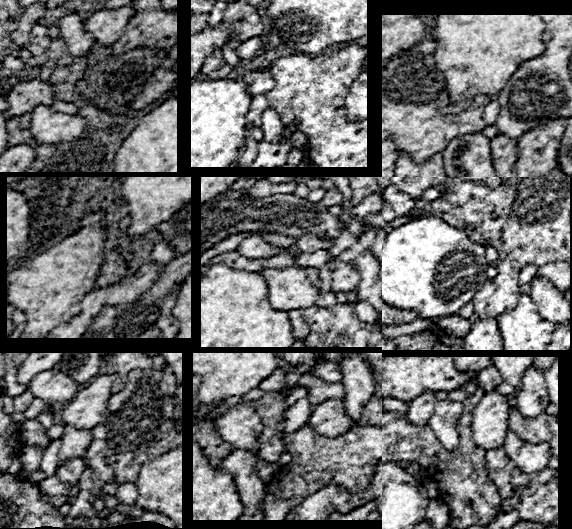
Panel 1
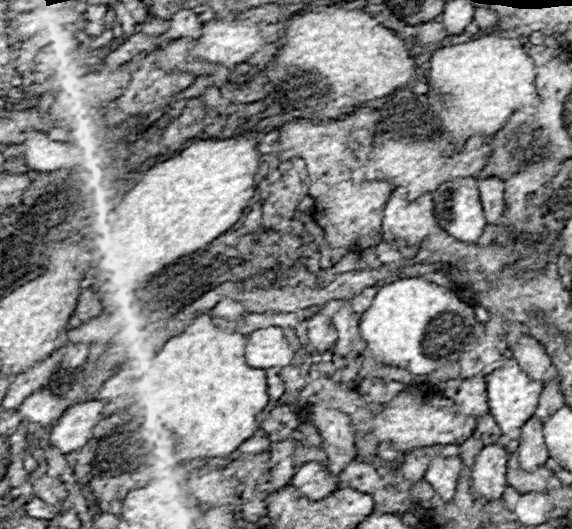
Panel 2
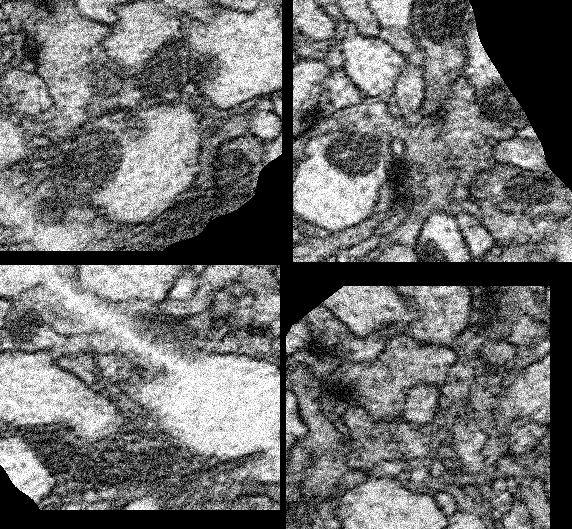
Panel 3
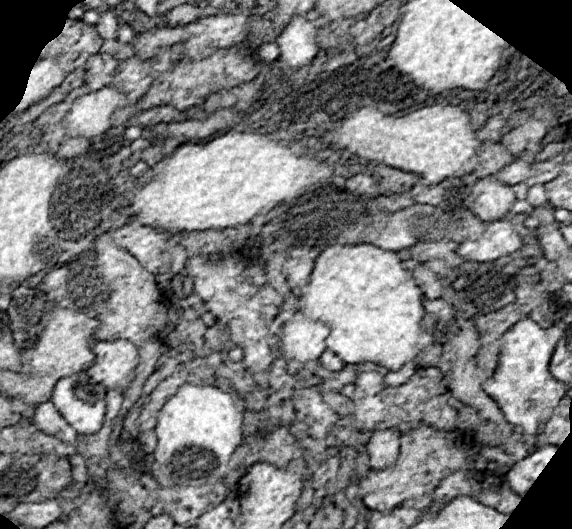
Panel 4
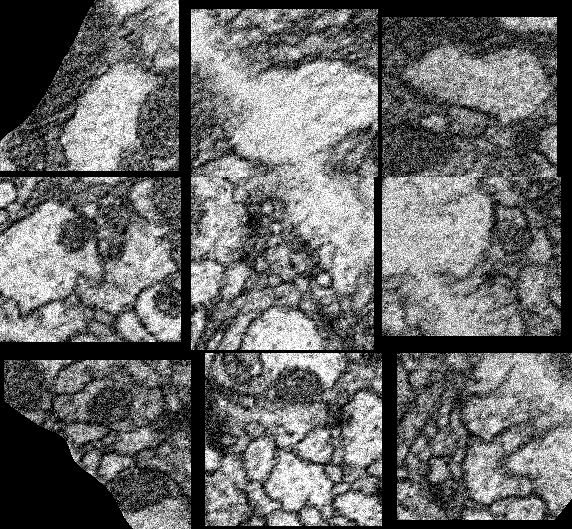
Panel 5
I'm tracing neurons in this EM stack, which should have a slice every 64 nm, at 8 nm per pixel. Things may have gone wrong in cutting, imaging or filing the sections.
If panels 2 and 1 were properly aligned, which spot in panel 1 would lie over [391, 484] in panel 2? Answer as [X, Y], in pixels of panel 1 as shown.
[394, 432]

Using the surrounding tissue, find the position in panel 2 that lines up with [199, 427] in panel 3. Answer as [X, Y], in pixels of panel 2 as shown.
[148, 212]

